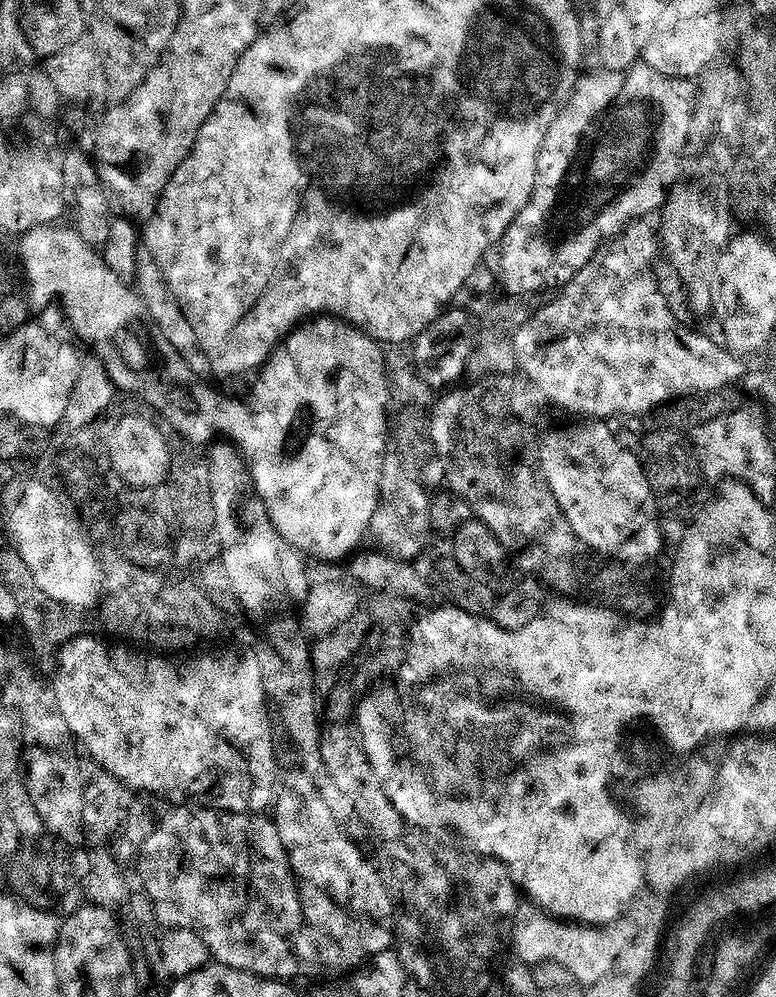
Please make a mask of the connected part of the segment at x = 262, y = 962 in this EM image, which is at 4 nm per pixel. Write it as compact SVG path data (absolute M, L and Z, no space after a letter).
M172 806L164 816L164 836L153 834L142 843L138 855L140 862L140 880L145 894L154 906L154 914L158 914L158 922L168 930L181 928L190 930L206 942L209 957L215 963L225 964L227 968L249 972L255 976L263 976L265 980L291 981L291 976L297 975L296 966L296 935L300 929L302 906L300 905L300 890L298 881L292 874L292 867L288 861L286 850L282 846L282 838L278 838L278 830L271 819L264 814L249 814L246 812L221 812L219 808L202 808L199 806Z

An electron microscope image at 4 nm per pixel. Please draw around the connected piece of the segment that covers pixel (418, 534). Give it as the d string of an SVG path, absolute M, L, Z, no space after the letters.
M395 450L385 451L380 475L380 493L374 506L374 514L368 523L370 536L376 539L375 547L393 558L411 561L428 544L433 535L430 522L430 492L423 488L402 466L400 454Z

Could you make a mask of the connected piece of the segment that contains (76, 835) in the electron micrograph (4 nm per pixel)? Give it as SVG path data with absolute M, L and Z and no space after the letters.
M30 746L22 755L23 779L28 798L40 820L43 829L52 832L62 841L77 847L101 847L109 843L117 834L122 821L128 812L129 806L134 802L133 793L127 785L116 780L109 772L92 757L79 754L70 756L65 751L47 750L38 746Z

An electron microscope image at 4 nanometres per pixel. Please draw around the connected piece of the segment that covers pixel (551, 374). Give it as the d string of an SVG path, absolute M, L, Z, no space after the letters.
M648 222L630 223L618 235L613 236L611 240L607 240L592 255L590 262L586 262L586 266L582 266L582 270L578 270L578 274L574 274L574 278L570 278L570 282L566 282L563 288L551 297L553 300L549 304L548 301L541 303L540 307L533 311L532 317L514 334L513 348L516 355L516 367L522 373L523 379L533 389L536 387L550 403L557 404L558 407L565 408L568 412L577 412L576 416L580 418L607 418L614 414L640 416L641 414L647 414L654 406L658 406L675 396L729 387L735 381L732 379L735 378L741 361L731 352L721 347L716 340L717 345L714 341L707 340L706 337L699 336L698 333L682 327L681 321L677 320L676 315L666 306L662 294L658 294L658 286L652 276L652 265L656 263L657 259L658 232L653 225L651 228Z

